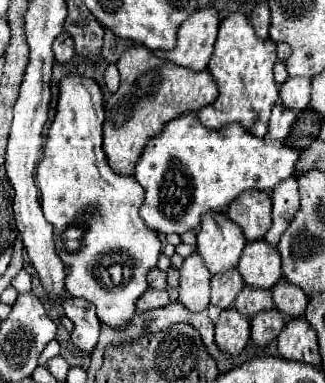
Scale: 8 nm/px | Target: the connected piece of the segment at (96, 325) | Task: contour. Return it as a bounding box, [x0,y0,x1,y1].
[61,297,101,353]

